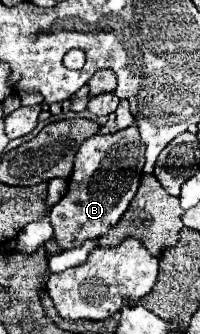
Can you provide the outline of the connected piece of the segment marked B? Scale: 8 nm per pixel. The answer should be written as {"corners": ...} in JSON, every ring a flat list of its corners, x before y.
{"corners":[[136,126,118,130,114,134,96,134,84,140,76,152,66,194,50,210,50,222,58,246,62,250,70,250,82,246,86,240,108,234,128,210,128,204,132,202,142,178,142,166,144,144,140,142]]}

